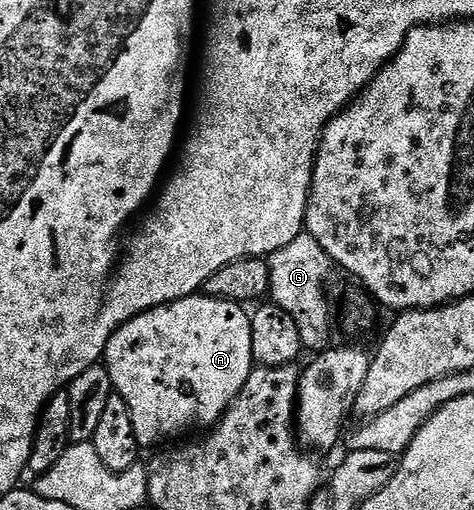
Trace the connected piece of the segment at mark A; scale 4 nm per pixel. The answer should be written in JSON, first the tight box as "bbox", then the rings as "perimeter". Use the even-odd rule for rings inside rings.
{"bbox":[103,294,255,449],"perimeter":[[[204,294],[188,296],[182,300],[153,308],[149,312],[140,312],[138,316],[131,318],[123,326],[119,326],[107,342],[103,363],[111,374],[114,393],[121,396],[123,402],[127,402],[127,410],[131,410],[131,422],[135,422],[135,438],[138,445],[142,449],[153,448],[156,444],[163,443],[168,436],[177,436],[180,432],[191,431],[192,428],[209,430],[221,423],[221,418],[225,415],[229,404],[239,394],[239,390],[243,390],[247,378],[253,373],[255,367],[253,351],[251,350],[251,316],[242,305],[230,300],[216,300]]]}

